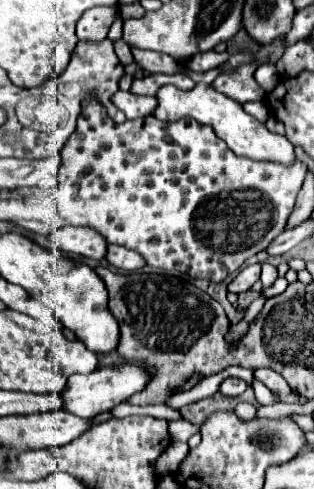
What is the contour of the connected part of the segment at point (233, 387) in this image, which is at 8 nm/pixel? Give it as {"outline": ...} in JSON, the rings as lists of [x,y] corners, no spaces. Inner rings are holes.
{"outline":[[[228,377],[228,379],[224,379],[222,381],[222,385],[220,385],[220,389],[218,389],[218,393],[224,393],[224,397],[236,397],[236,395],[240,395],[240,393],[244,393],[246,391],[246,381],[242,381],[242,379],[236,379],[236,377]]]}

